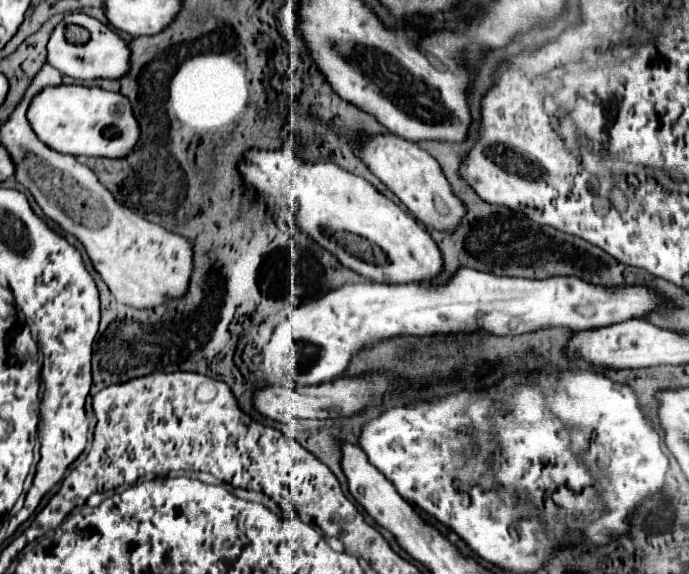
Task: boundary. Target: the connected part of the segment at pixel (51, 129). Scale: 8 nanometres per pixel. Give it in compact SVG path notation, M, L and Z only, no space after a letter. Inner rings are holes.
M57 86L45 88L33 98L27 118L41 142L49 148L73 154L73 156L99 156L119 158L135 150L139 140L139 122L133 116L133 108L123 94L89 88L89 86Z

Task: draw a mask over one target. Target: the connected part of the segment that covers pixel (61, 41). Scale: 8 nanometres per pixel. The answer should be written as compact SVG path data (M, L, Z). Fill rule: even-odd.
M75 12L75 14L69 14L63 18L63 22L53 30L47 50L49 50L49 58L47 58L49 64L55 66L59 72L63 72L71 78L77 78L77 80L95 80L95 78L119 80L119 78L127 76L127 68L129 68L129 60L131 60L129 44L113 28L109 28L107 24L99 22L97 18L91 18L81 12ZM69 24L87 28L91 32L91 40L87 44L69 44L65 38L65 28Z

